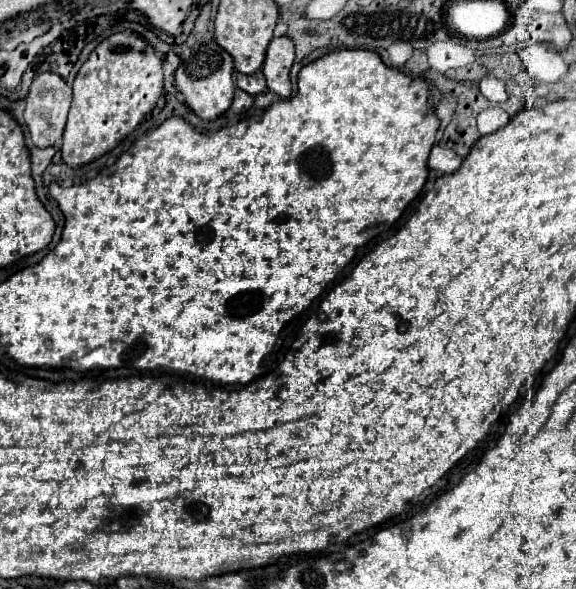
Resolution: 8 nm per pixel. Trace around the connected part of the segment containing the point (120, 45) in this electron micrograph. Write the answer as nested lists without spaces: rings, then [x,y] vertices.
[[[116,32],[100,42],[74,78],[74,100],[62,138],[62,158],[70,166],[86,164],[110,152],[162,96],[162,60],[136,32]]]

